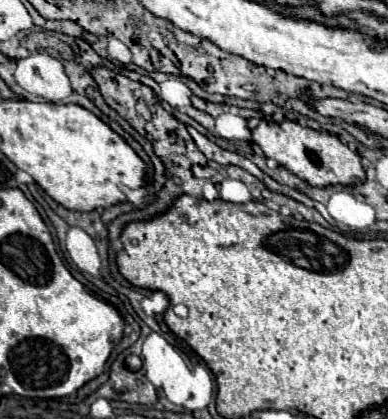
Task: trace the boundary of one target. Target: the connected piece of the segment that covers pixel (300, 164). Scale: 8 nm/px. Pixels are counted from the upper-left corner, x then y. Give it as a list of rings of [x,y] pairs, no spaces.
[[[261,120],[257,128],[253,128],[253,142],[265,152],[265,156],[277,160],[277,164],[285,166],[289,172],[309,182],[311,186],[331,186],[331,184],[359,184],[365,180],[365,170],[361,166],[359,154],[349,150],[337,136],[329,132],[319,132],[313,128],[303,128],[297,122],[287,120],[287,124],[275,124]]]

